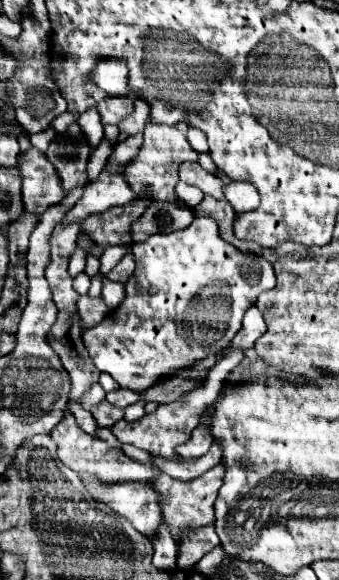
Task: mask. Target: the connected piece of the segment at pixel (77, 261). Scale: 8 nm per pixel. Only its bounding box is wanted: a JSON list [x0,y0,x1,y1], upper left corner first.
[69,250,87,278]

